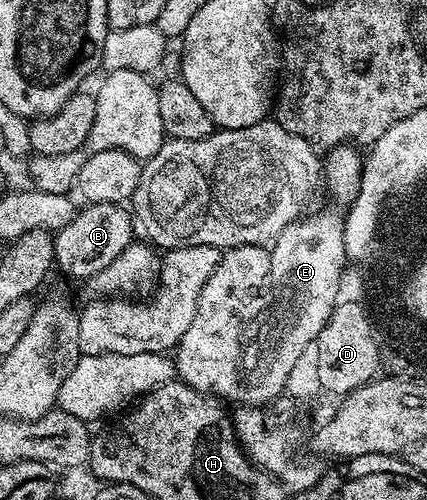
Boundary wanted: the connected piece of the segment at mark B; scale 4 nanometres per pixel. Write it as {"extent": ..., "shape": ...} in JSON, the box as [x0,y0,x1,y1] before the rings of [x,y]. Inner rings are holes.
{"extent":[53,202,137,282],"shape":[[[101,202],[100,204],[88,203],[83,207],[80,207],[74,218],[64,228],[58,229],[53,236],[55,242],[54,263],[61,271],[76,276],[80,282],[105,270],[105,266],[109,266],[109,262],[113,262],[113,258],[117,258],[133,243],[134,236],[131,235],[134,234],[135,228],[137,232],[136,221],[133,219],[132,213],[130,216],[126,212],[123,204]]]}

